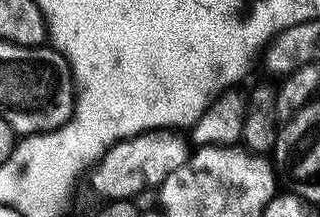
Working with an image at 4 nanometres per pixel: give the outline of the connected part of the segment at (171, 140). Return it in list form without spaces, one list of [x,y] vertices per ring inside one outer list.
[[[173,129],[145,131],[142,135],[132,135],[129,139],[120,140],[110,151],[92,164],[88,172],[89,183],[98,195],[98,200],[133,199],[143,189],[160,188],[168,175],[175,173],[191,154],[185,145],[184,134]]]

